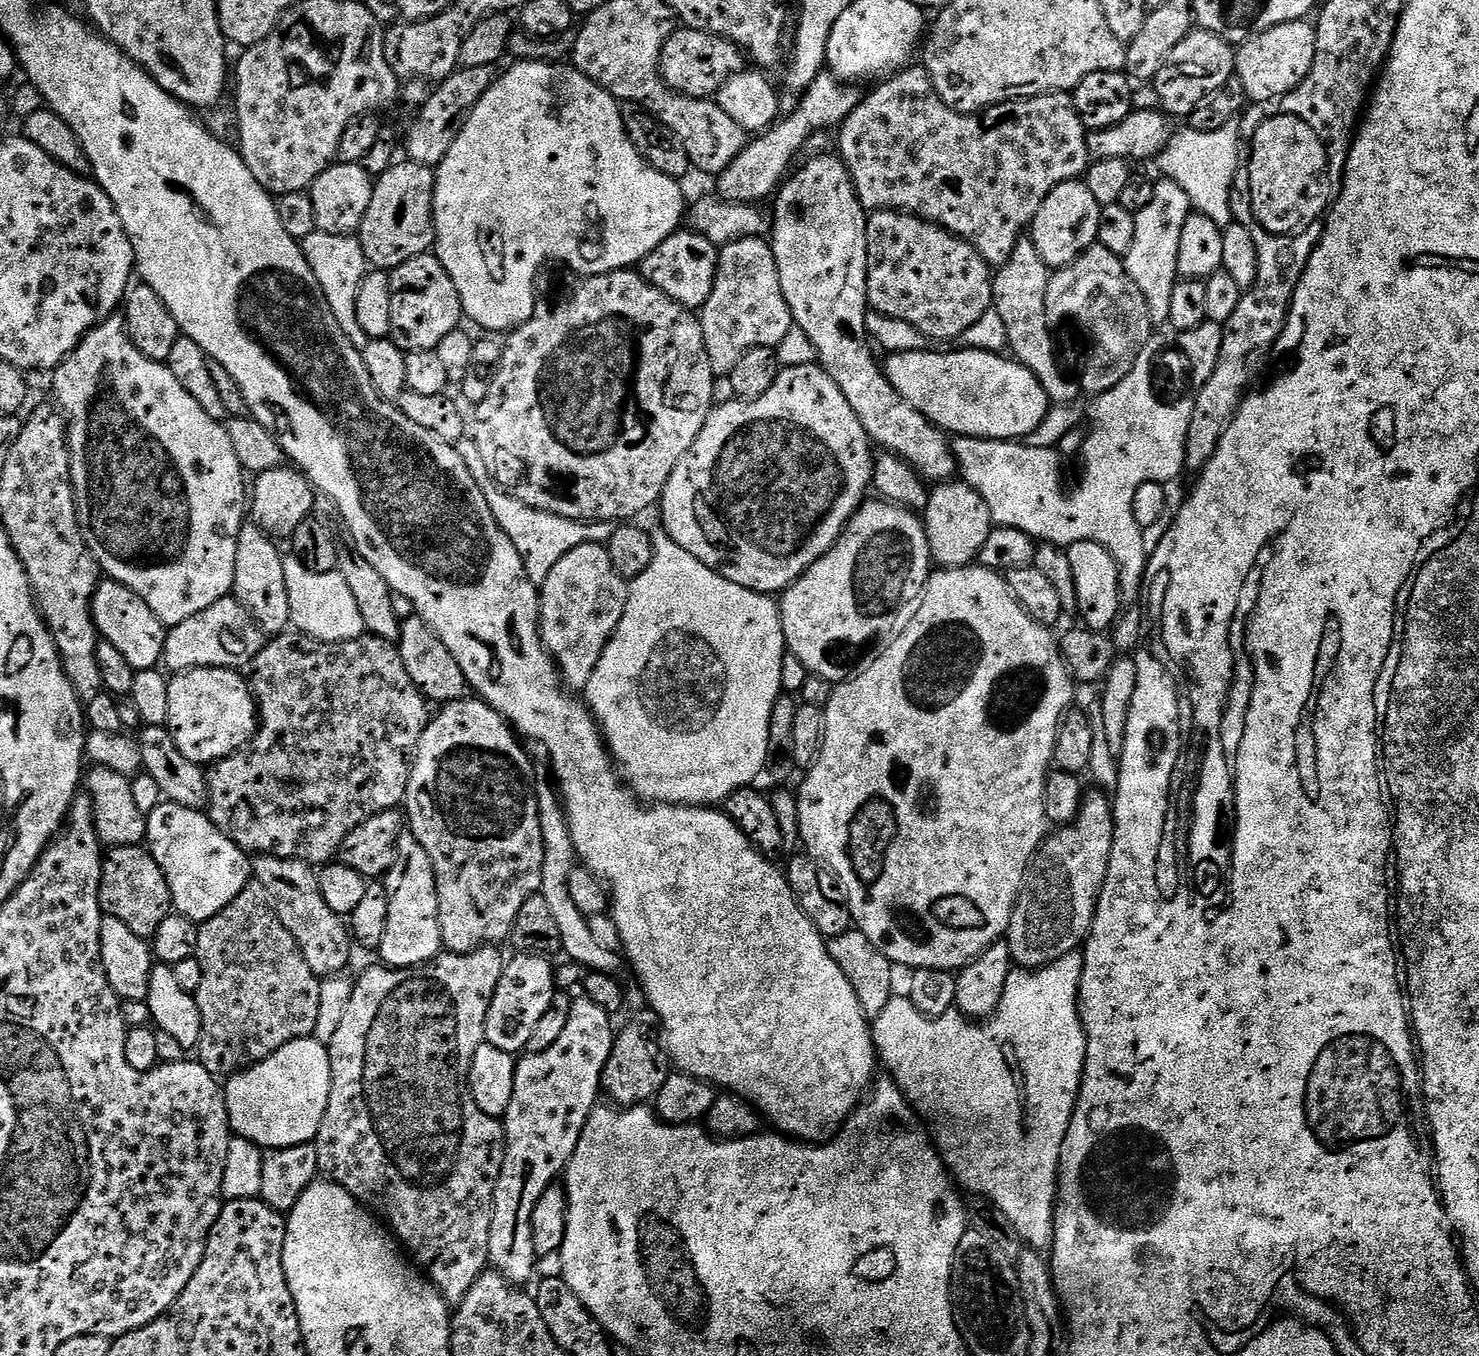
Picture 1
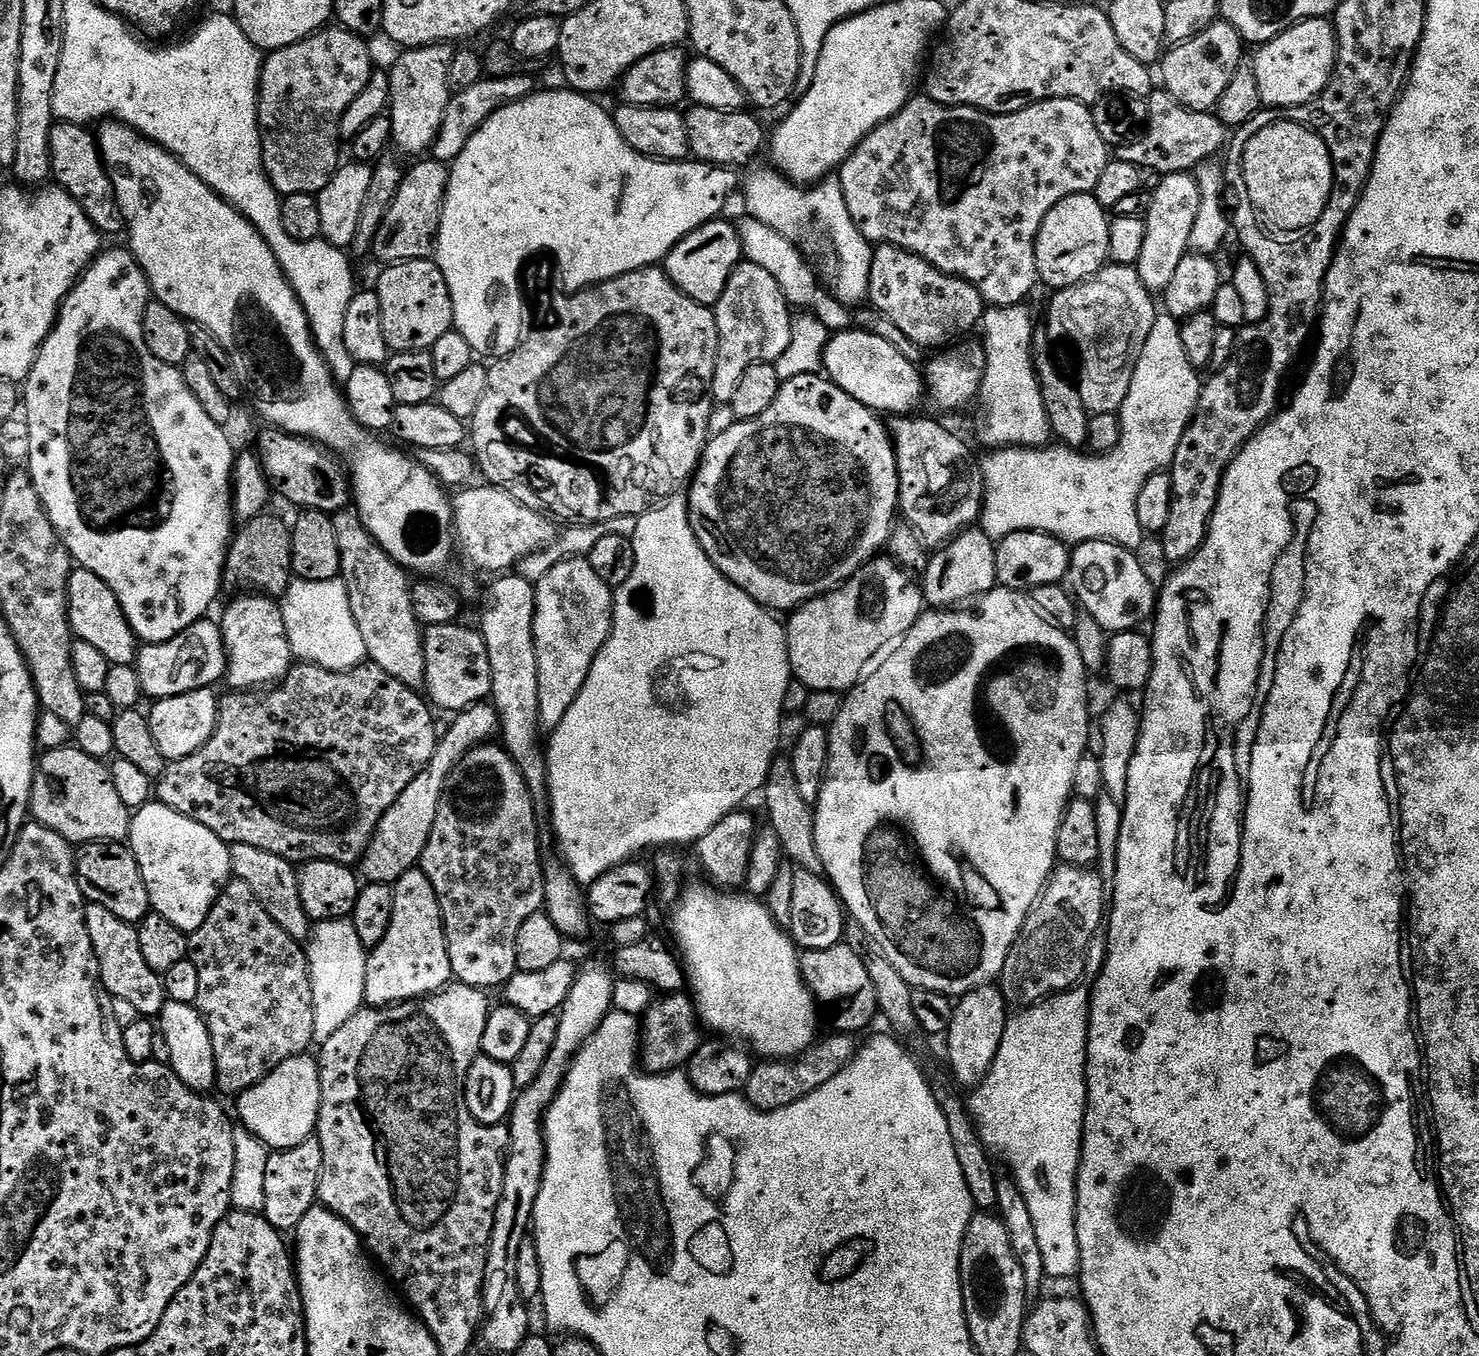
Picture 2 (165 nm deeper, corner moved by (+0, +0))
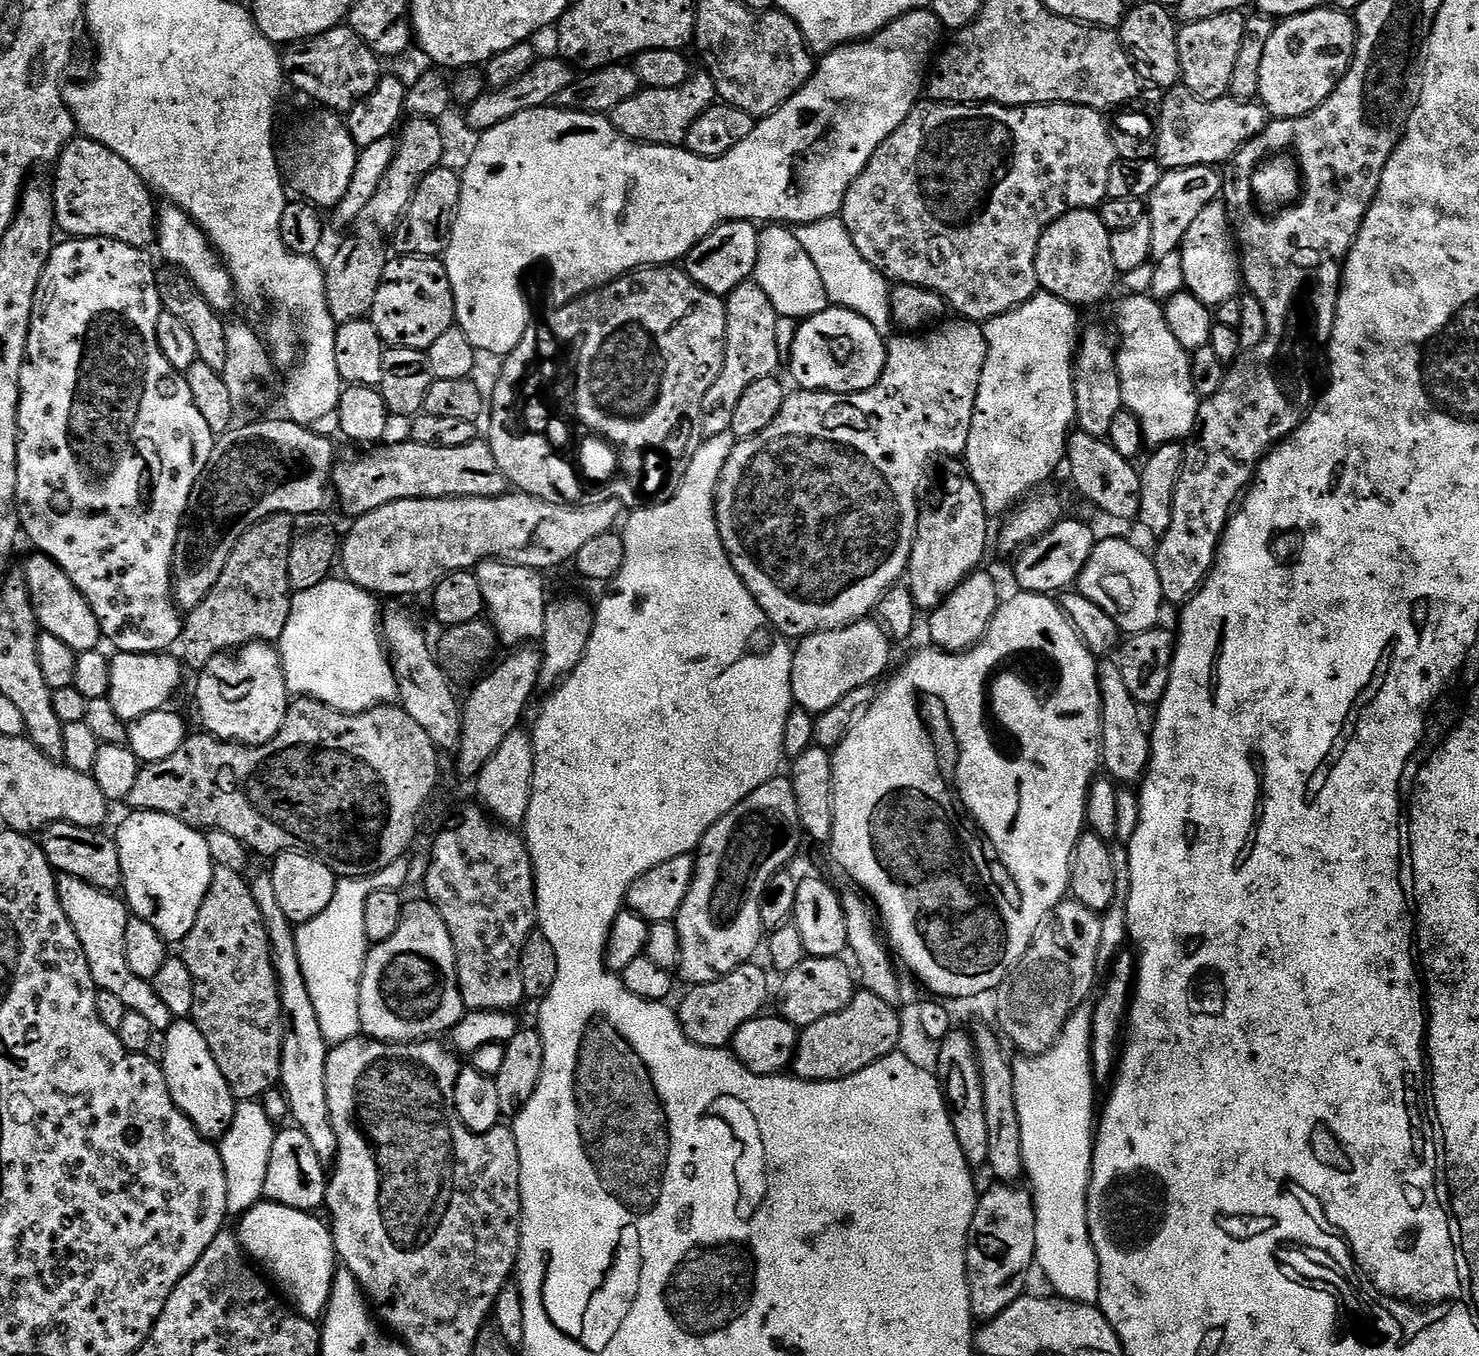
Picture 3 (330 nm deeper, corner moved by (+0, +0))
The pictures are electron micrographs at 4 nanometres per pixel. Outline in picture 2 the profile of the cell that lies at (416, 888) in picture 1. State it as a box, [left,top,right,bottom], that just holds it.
[364,867,453,1008]

